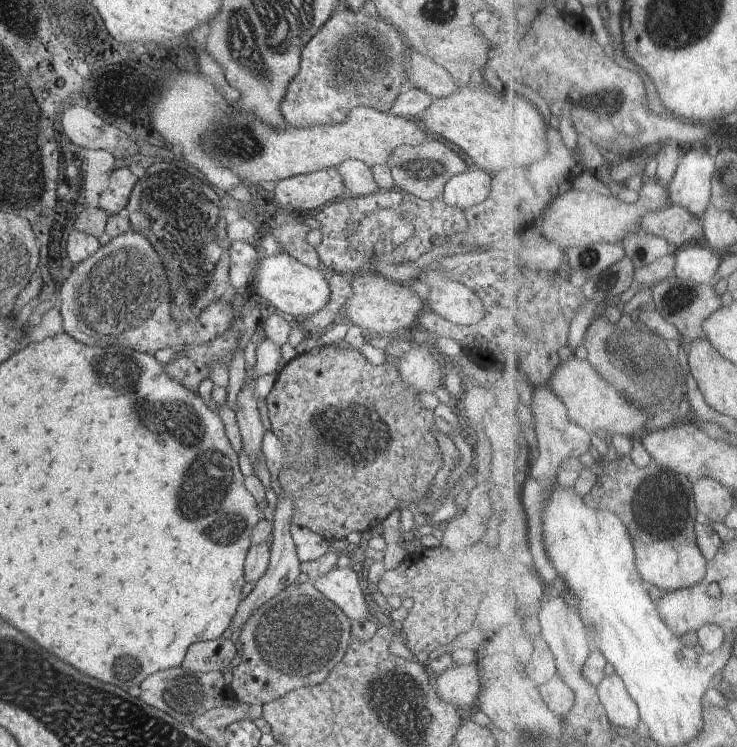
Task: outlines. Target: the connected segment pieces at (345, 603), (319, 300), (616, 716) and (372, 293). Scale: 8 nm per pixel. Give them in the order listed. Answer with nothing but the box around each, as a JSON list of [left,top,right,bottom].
[[313,568,372,623],[251,253,331,319],[599,673,643,730],[343,272,427,335]]

